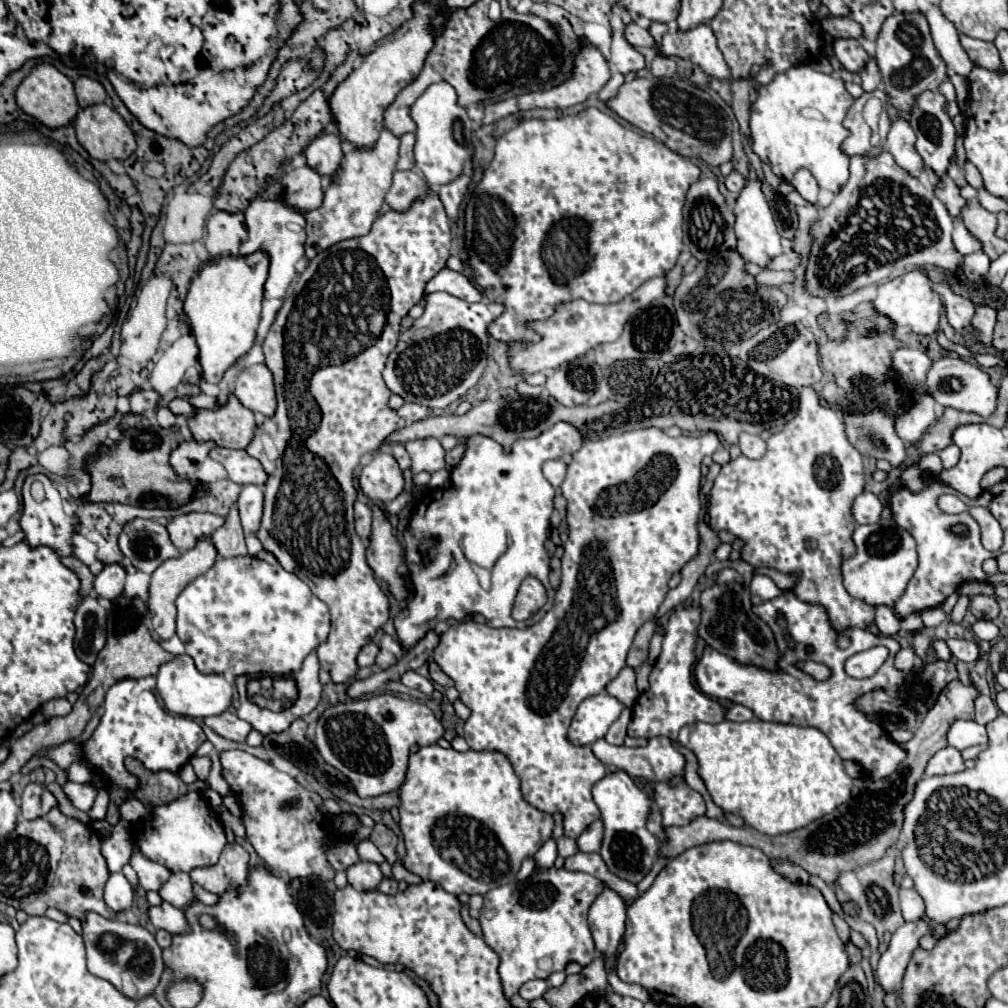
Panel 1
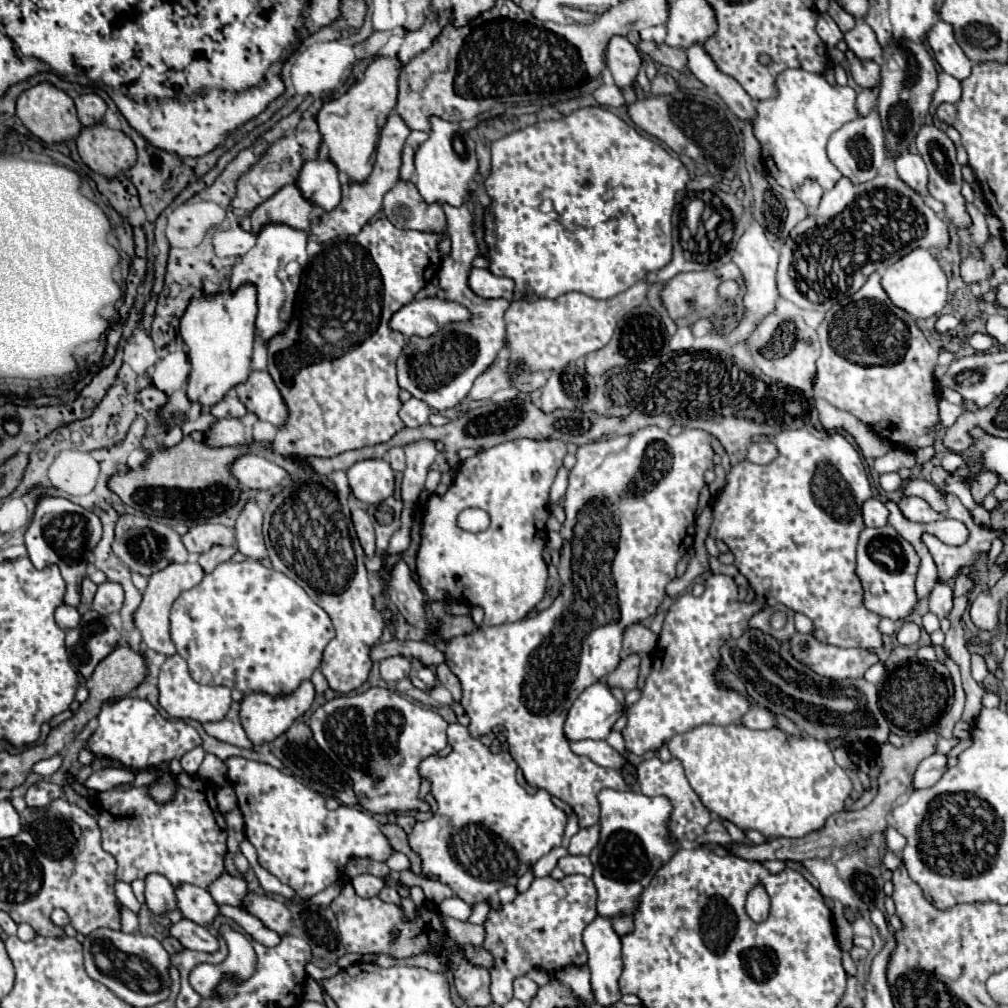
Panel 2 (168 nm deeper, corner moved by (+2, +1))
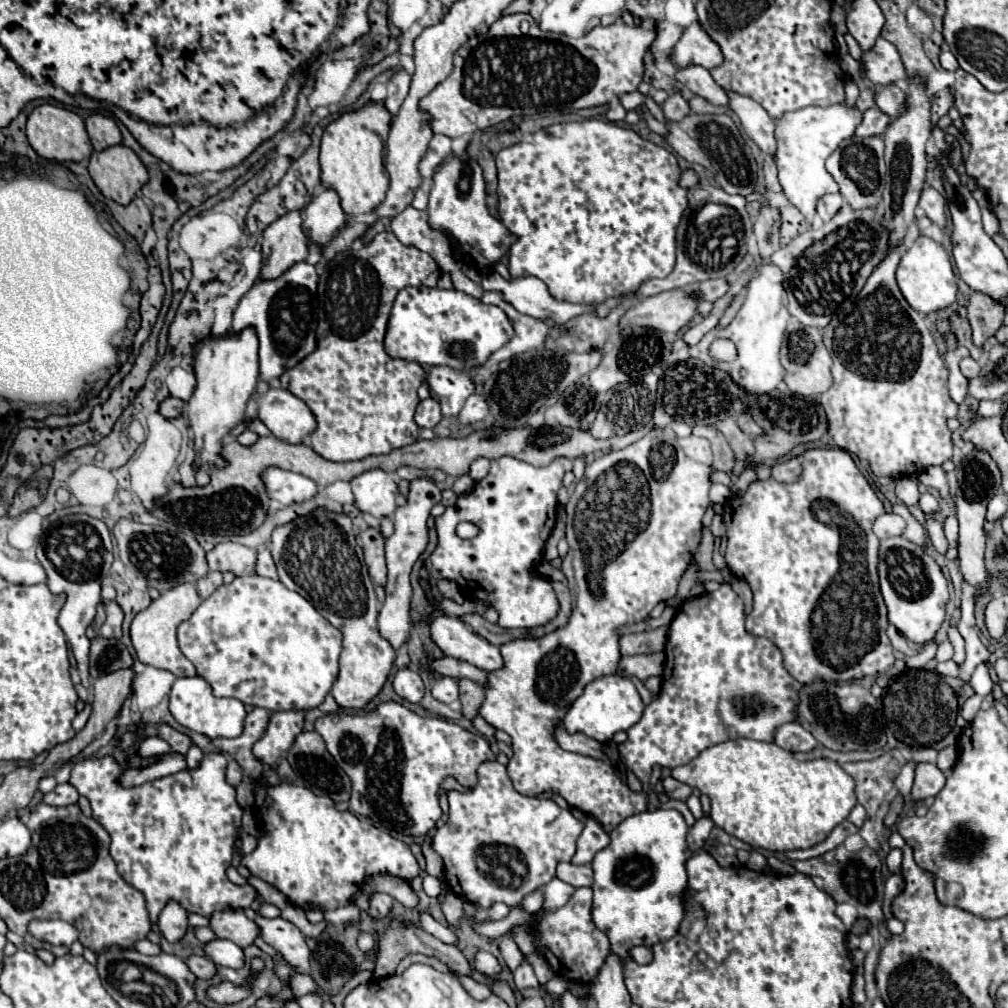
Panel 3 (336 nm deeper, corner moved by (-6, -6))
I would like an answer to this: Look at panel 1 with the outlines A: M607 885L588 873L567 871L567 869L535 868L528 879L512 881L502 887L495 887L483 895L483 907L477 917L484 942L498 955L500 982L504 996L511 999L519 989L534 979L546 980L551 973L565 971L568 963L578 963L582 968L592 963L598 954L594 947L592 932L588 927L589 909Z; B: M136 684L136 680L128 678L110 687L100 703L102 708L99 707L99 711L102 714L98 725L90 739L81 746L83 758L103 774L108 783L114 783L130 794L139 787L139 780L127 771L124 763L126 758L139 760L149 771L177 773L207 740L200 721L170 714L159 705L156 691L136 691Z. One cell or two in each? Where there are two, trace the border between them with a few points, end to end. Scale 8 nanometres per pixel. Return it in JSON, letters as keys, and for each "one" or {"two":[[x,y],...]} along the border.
{"A":"one","B":"one"}

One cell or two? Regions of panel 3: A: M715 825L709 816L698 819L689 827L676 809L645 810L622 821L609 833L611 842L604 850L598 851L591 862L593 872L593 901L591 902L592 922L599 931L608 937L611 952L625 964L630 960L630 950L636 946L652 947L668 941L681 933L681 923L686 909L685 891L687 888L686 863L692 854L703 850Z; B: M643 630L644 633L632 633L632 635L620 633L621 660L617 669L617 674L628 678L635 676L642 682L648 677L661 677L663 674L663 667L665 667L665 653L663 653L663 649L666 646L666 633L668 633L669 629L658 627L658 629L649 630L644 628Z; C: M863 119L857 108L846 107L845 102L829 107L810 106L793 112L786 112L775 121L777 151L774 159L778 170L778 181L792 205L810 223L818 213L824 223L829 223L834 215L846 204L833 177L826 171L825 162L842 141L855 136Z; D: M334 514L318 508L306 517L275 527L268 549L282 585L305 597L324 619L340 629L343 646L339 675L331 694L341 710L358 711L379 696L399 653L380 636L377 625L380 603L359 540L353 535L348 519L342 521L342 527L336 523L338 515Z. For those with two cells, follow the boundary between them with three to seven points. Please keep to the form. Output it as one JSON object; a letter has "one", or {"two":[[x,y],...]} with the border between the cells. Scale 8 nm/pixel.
{"A":{"two":[[689,827],[686,833],[686,843],[694,852]]},"B":{"two":[[662,651],[641,653],[621,656]]},"C":{"two":[[838,194],[826,193],[823,195],[817,201],[817,212]]},"D":"one"}

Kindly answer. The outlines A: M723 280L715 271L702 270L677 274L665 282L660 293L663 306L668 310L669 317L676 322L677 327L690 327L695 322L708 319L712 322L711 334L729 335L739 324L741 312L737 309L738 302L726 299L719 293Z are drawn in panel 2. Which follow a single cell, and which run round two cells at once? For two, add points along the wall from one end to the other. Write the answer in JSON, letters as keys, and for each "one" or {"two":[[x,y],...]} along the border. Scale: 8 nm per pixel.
{"A":"one"}

